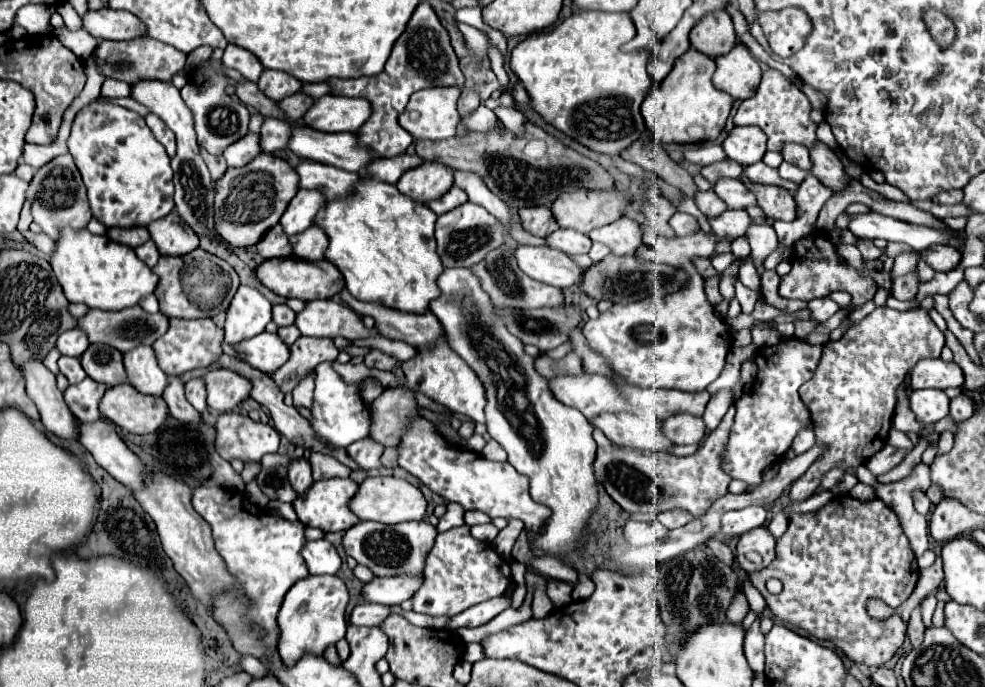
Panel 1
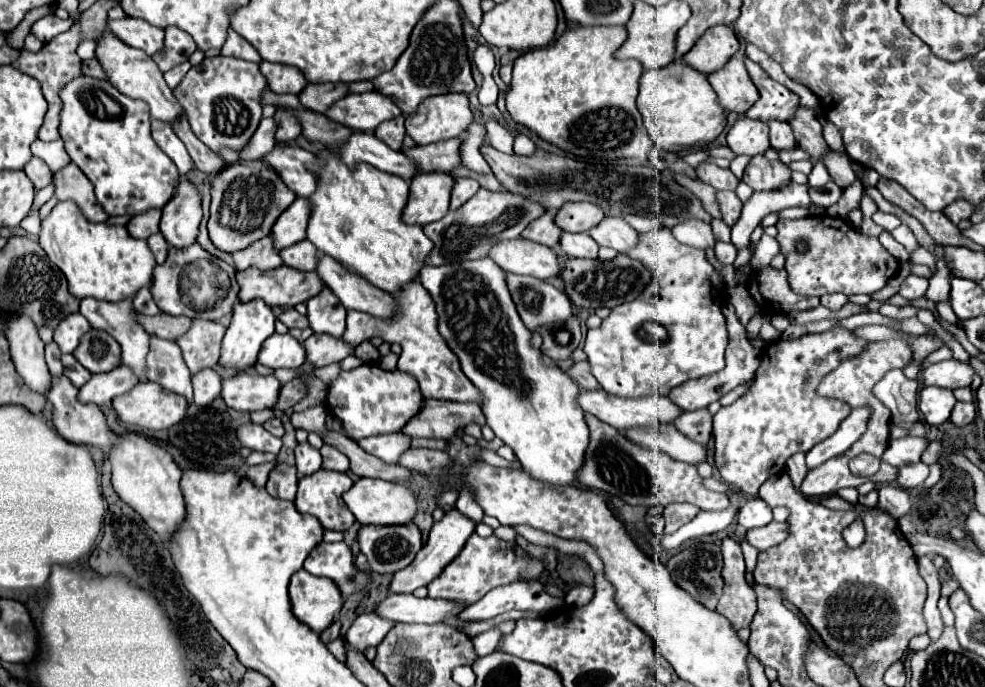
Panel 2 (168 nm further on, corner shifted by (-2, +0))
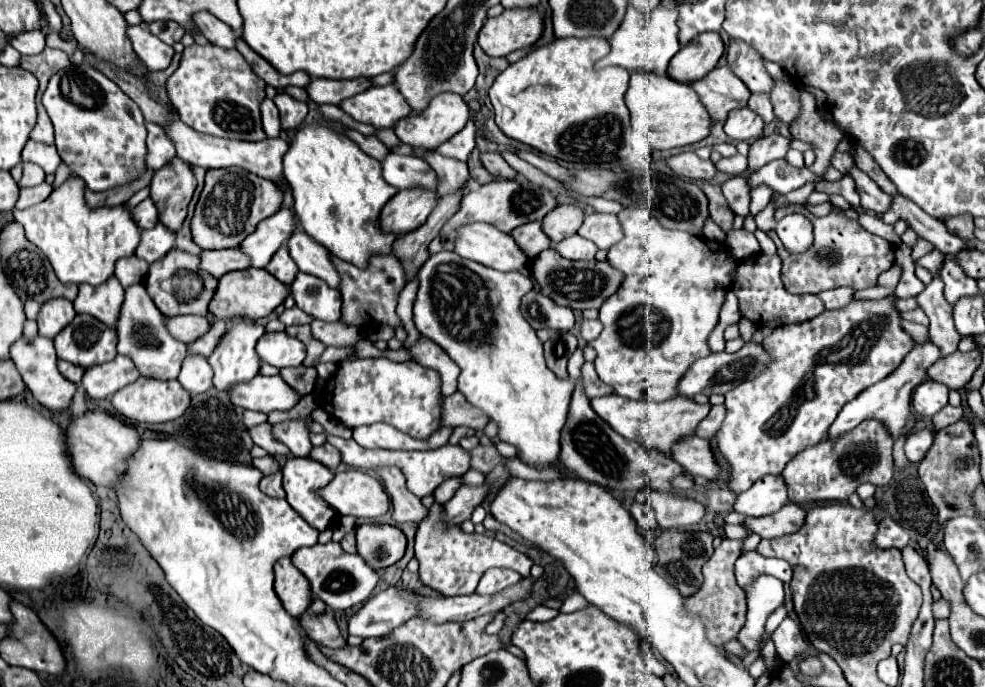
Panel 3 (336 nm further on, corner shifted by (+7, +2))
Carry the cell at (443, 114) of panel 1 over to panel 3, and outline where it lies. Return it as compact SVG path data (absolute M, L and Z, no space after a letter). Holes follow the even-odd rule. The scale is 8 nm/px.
M439 94L419 114L406 118L405 128L395 128L397 138L413 148L433 150L447 142L469 118L469 108L459 94Z

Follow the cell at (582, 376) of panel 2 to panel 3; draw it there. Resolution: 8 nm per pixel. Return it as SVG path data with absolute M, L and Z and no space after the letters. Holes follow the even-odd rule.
M585 362L583 364L583 384L585 384L585 394L589 398L597 398L597 396L605 396L605 394L611 394L613 388L603 384L595 372L595 366L591 362Z

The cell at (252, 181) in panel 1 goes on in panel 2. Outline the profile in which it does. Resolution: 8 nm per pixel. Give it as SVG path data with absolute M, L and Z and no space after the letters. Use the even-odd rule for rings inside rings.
M266 160L228 164L212 178L212 204L208 234L216 248L224 252L244 250L252 242L270 234L278 216L296 200L296 194L288 190L284 180Z

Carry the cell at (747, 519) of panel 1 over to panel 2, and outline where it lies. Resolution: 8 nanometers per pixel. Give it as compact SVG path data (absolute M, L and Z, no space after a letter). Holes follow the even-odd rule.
M754 498L746 506L740 508L738 524L746 530L764 526L764 524L770 524L770 522L772 522L772 508L762 498Z

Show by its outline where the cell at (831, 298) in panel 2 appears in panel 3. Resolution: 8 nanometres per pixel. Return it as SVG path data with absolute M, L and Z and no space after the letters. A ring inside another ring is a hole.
M843 286L843 288L833 288L831 292L821 292L819 298L823 300L827 310L837 310L837 308L845 308L851 300L853 300L855 290L851 286Z

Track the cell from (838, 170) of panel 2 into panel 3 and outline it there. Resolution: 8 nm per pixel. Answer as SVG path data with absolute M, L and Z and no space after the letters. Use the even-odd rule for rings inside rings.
M801 90L801 112L797 120L789 126L789 132L793 138L811 142L815 146L815 162L809 166L809 170L817 176L823 176L825 168L831 164L831 156L837 148L837 144L843 138L843 130L833 122L825 120L819 114L819 108L815 104L815 96L807 90Z

